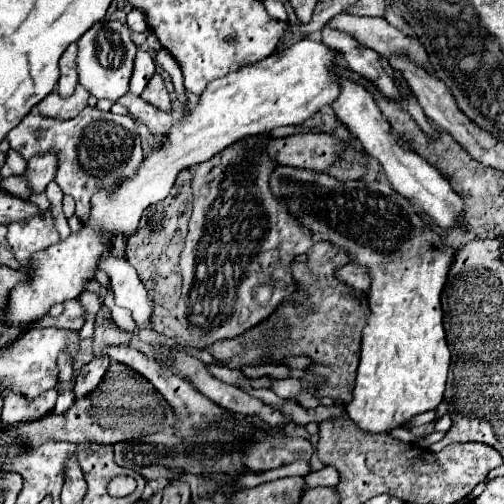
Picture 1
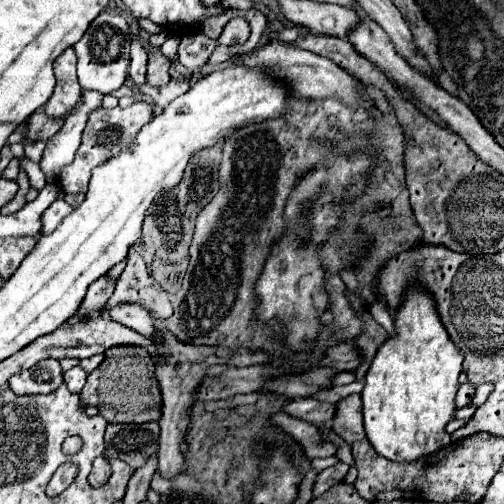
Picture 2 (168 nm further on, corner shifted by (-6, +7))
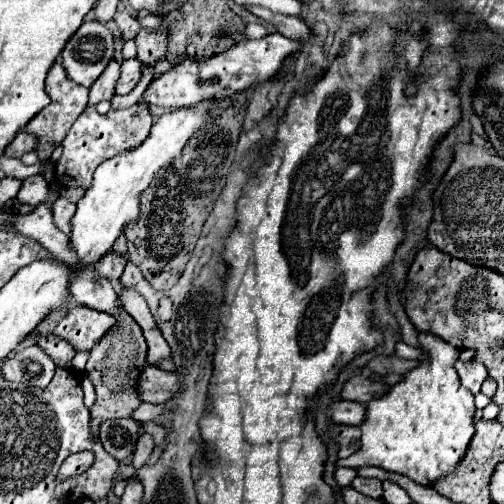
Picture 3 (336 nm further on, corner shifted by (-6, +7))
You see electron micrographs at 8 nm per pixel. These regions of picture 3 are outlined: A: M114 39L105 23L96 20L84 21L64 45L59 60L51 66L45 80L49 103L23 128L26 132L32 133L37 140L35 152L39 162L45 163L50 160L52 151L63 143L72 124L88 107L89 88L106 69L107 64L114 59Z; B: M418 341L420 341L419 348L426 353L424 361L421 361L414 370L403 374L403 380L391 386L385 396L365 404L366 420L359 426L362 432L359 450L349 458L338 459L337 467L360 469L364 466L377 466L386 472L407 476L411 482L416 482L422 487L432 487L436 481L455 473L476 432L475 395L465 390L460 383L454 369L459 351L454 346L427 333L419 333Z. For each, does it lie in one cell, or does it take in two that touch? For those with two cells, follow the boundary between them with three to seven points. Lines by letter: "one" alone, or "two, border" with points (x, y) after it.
A: two, border (59, 58), (65, 73), (74, 81), (88, 88)
B: one

